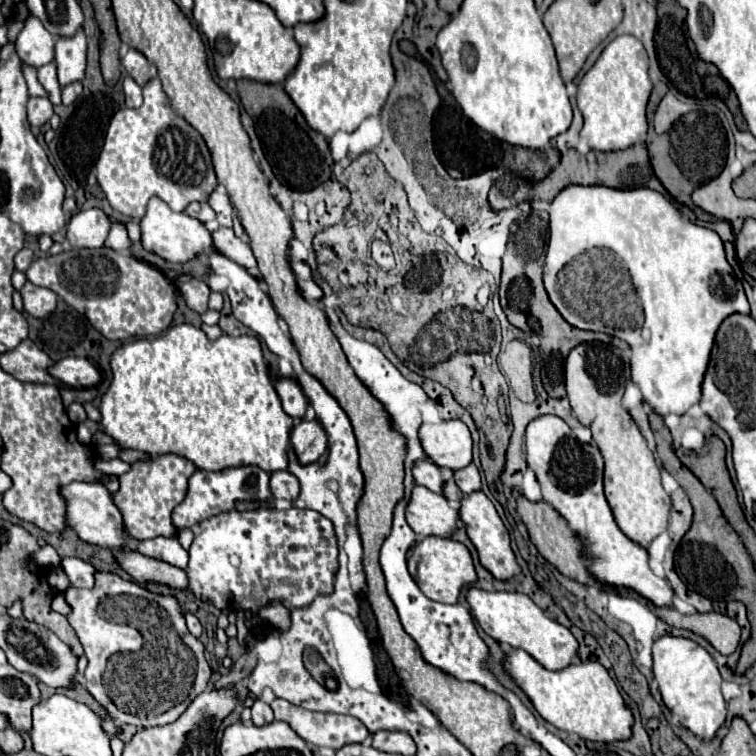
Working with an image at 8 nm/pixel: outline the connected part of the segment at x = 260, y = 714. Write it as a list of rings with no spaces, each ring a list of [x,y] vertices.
[[[255,699],[253,707],[251,707],[251,713],[253,713],[253,723],[255,725],[269,725],[273,721],[273,711],[267,703],[263,703],[261,699]]]

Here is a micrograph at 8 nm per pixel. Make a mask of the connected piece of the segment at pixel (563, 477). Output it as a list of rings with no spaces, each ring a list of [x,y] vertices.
[[[541,415],[537,419],[533,419],[527,425],[525,431],[525,441],[527,441],[527,465],[533,469],[533,473],[537,475],[537,481],[541,485],[543,491],[543,499],[555,507],[569,523],[569,527],[585,537],[585,561],[587,561],[587,569],[603,583],[607,585],[615,585],[615,587],[629,587],[633,591],[637,591],[639,595],[643,595],[645,599],[649,599],[653,605],[671,605],[673,599],[673,591],[665,585],[663,579],[655,577],[653,571],[647,565],[647,551],[637,545],[633,539],[625,537],[625,533],[619,529],[619,525],[615,523],[615,517],[611,513],[611,507],[603,495],[603,457],[599,453],[599,449],[595,445],[585,445],[579,443],[569,425],[559,419],[557,415]]]

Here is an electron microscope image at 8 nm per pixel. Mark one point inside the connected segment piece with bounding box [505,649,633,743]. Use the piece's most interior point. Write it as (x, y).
(582, 699)

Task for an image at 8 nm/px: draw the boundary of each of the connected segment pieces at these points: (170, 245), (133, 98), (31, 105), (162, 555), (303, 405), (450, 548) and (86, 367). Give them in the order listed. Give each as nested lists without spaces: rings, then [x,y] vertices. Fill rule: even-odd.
[[[151,197],[147,203],[147,213],[141,219],[141,243],[147,251],[155,251],[161,259],[169,263],[187,263],[201,253],[209,253],[215,249],[211,233],[201,221],[189,217],[185,211],[177,213],[169,209],[169,205],[165,205],[165,201],[161,201],[159,197]]]
[[[125,77],[123,81],[123,93],[125,93],[125,105],[127,107],[139,107],[143,97],[141,97],[141,87],[131,79],[131,77]]]
[[[31,97],[27,101],[27,119],[33,127],[41,127],[45,125],[49,119],[53,117],[53,105],[49,99],[41,99],[41,97]]]
[[[155,537],[155,539],[147,539],[147,541],[139,541],[137,551],[147,557],[175,565],[179,569],[185,569],[187,561],[189,561],[187,551],[181,547],[177,537]]]
[[[281,375],[273,379],[273,385],[275,385],[275,391],[279,393],[285,413],[291,415],[293,419],[303,419],[305,411],[307,411],[307,397],[305,397],[301,385],[295,379],[281,377]]]
[[[423,537],[415,543],[409,557],[409,573],[425,597],[445,605],[455,605],[461,589],[477,581],[477,573],[469,549],[459,541],[443,539],[443,537]]]
[[[65,357],[57,361],[49,373],[57,377],[61,383],[75,387],[75,389],[85,389],[85,387],[95,387],[101,379],[99,369],[85,357]]]

